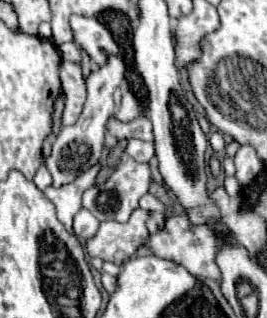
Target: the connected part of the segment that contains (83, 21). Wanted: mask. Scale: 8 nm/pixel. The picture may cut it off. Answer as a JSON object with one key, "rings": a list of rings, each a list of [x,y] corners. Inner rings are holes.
{"rings":[[[71,16],[71,28],[75,32],[73,42],[79,44],[95,64],[103,64],[103,60],[109,54],[119,52],[119,44],[115,42],[111,30],[99,22],[97,18],[85,18],[85,16]]]}

